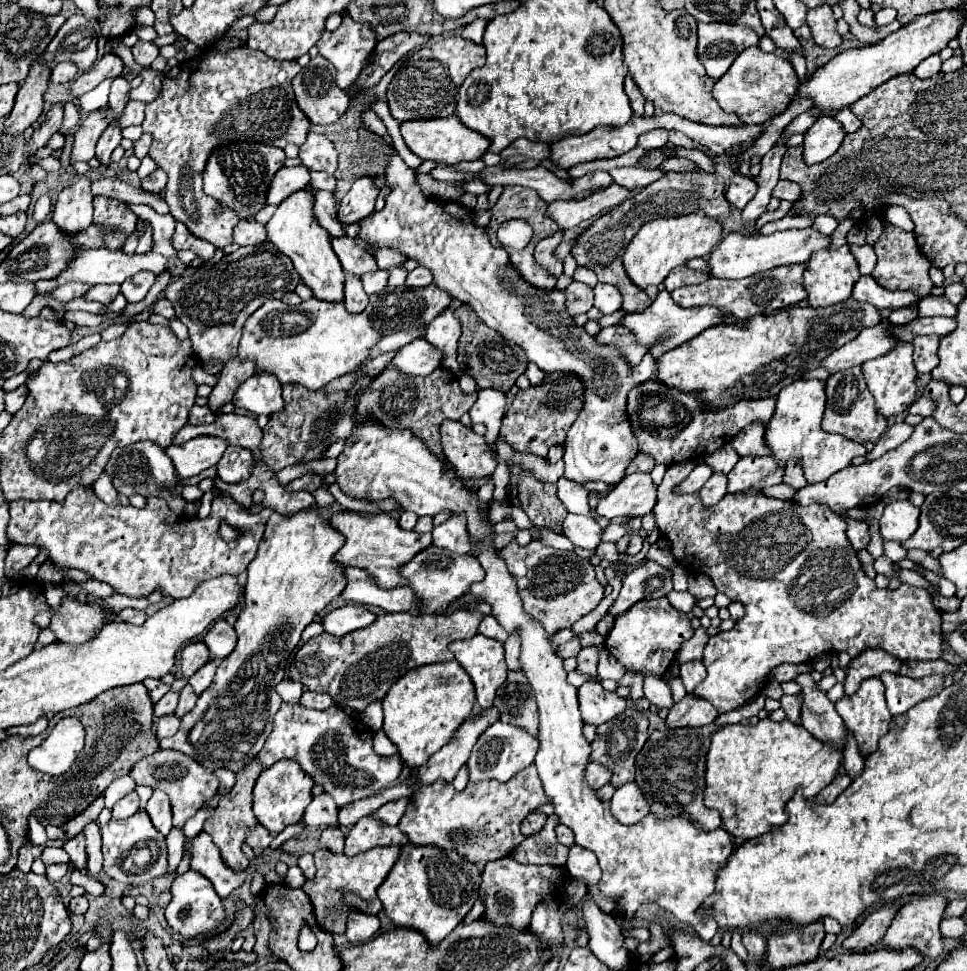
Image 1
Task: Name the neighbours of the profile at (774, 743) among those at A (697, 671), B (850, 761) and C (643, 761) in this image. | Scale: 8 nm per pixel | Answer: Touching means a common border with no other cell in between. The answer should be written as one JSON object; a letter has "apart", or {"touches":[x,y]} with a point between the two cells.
{"A":"apart","B":{"touches":[842,759]},"C":{"touches":[704,783]}}

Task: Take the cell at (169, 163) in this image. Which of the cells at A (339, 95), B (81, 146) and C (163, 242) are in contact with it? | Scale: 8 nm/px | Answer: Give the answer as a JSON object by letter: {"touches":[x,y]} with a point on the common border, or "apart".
{"A":{"touches":[296,101]},"B":"apart","C":{"touches":[172,216]}}

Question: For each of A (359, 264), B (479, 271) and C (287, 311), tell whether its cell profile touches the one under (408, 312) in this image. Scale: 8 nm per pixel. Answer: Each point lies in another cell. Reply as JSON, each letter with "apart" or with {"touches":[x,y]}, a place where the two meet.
{"A":"apart","B":{"touches":[443,290]},"C":{"touches":[372,323]}}

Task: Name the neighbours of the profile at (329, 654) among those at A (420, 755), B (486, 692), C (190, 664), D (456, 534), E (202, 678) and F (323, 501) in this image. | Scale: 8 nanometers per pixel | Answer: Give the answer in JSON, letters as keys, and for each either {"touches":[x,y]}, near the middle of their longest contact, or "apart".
{"A":{"touches":[415,668]},"B":{"touches":[457,640]},"C":"apart","D":"apart","E":"apart","F":"apart"}

